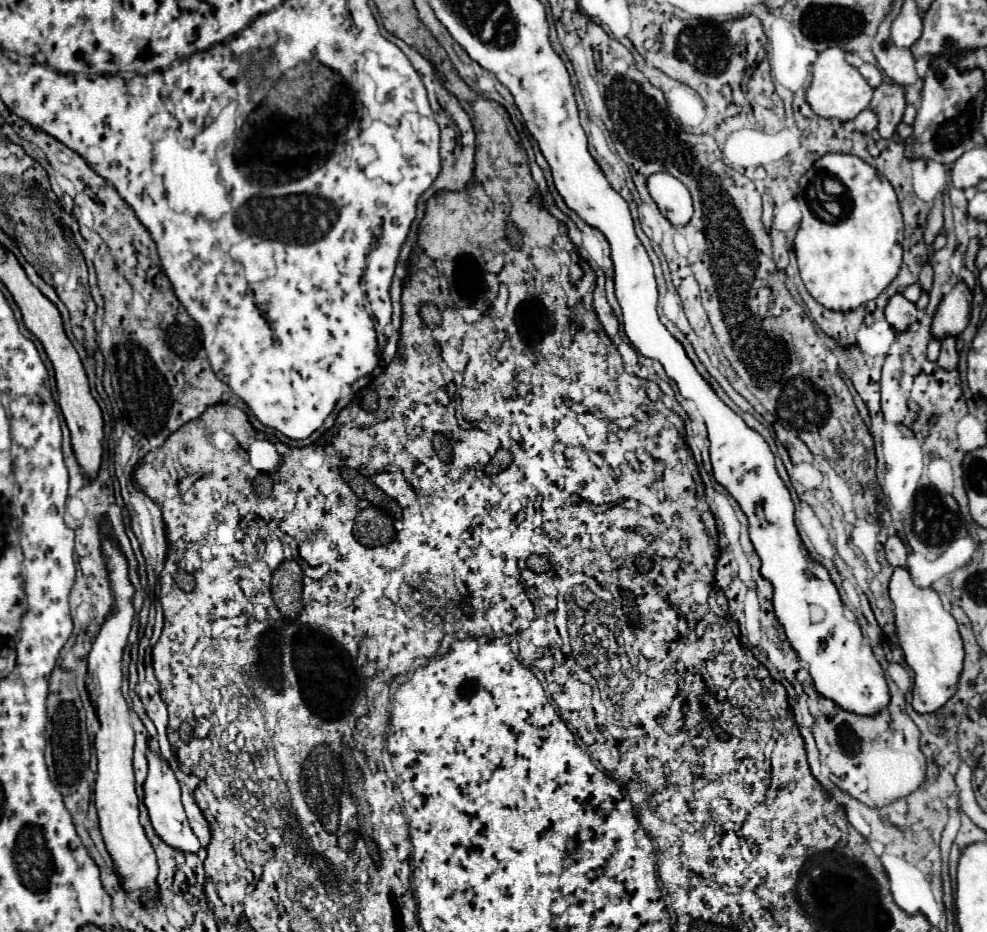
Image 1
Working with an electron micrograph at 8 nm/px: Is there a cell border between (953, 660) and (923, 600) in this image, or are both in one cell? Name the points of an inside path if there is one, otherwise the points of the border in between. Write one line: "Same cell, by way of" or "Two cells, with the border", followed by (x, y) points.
Same cell, by way of (943, 629)

